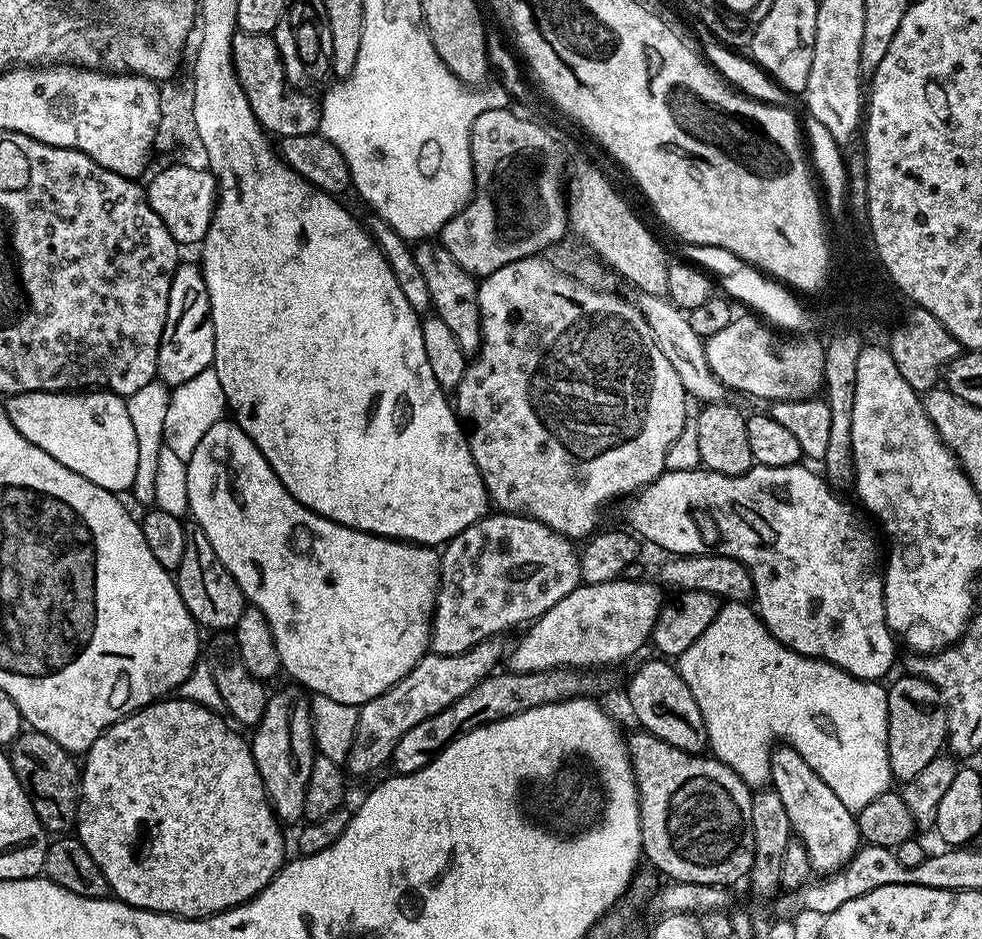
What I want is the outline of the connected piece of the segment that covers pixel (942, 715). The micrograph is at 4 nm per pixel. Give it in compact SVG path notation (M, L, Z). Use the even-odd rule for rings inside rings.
M903 674L897 678L893 684L887 685L888 690L888 753L890 754L890 770L892 771L893 781L899 782L901 785L906 785L910 782L910 778L915 778L921 770L923 770L929 762L934 762L936 756L941 755L942 749L945 747L948 739L948 707L944 705L944 699L935 686L929 680L921 680L920 677L911 674Z

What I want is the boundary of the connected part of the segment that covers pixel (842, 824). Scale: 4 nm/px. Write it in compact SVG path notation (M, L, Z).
M787 746L773 747L770 758L771 787L775 788L778 798L786 806L795 839L806 846L813 873L827 874L836 872L844 864L849 864L856 851L862 847L860 831L854 813L838 799L838 794L822 782L820 775L798 754L798 750Z

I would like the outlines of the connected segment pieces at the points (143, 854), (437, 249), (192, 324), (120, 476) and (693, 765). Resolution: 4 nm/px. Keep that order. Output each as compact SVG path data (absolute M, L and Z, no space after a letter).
M161 698L137 712L130 713L117 724L109 726L88 748L82 760L80 799L74 832L82 842L82 846L90 850L90 858L94 858L98 866L102 866L102 874L106 874L106 882L115 899L135 908L183 916L185 920L198 920L216 916L228 908L237 908L247 900L253 900L280 873L280 869L286 863L283 832L285 829L272 810L268 791L264 789L264 783L258 774L258 766L252 757L251 743L245 737L243 740L235 730L237 731L223 715L211 712L208 708L198 706L189 700Z
M435 239L419 241L414 251L418 270L422 270L422 275L426 277L426 287L430 289L431 311L442 318L442 322L446 322L446 327L453 332L454 338L458 338L458 346L462 346L465 354L479 353L484 335L480 325L480 286L477 277L462 270L462 266L454 262L450 250L446 250L446 246Z
M177 263L170 282L170 302L166 310L166 322L158 346L156 375L169 386L190 382L194 374L213 367L214 326L210 310L210 294L206 290L204 269L199 263Z
M73 390L71 392L18 392L14 400L20 405L14 408L14 423L18 434L26 438L38 450L46 450L50 458L62 462L66 470L82 474L94 486L124 494L131 489L134 482L134 470L138 470L138 437L134 434L134 425L130 422L128 401L117 392L107 390Z
M636 730L633 736L629 735L626 743L628 745L628 755L632 757L632 773L636 776L636 793L640 795L640 833L644 843L643 859L647 863L649 860L653 864L649 865L661 877L672 882L733 886L732 884L738 883L739 880L743 881L754 862L754 830L750 830L750 802L752 801L753 789L749 788L746 782L742 782L742 778L738 778L738 774L734 774L734 770L730 770L730 766L726 766L711 754L697 754L686 750L678 750L643 730Z

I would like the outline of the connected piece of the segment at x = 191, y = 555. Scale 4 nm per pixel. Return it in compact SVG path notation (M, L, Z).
M194 522L185 523L186 550L182 553L182 566L174 573L176 589L186 606L186 610L195 618L201 629L232 630L239 618L243 616L246 601L236 579L222 566L218 554L214 554L214 546L210 546L210 538Z

